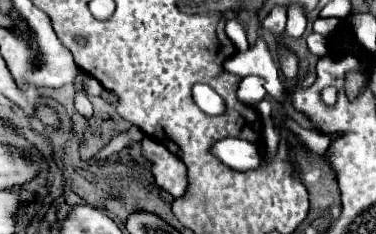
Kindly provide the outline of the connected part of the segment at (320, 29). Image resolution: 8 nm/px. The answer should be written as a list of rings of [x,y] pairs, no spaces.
[[[318,19],[318,23],[314,23],[314,33],[320,33],[324,37],[328,37],[332,31],[336,31],[342,25],[340,19]]]

